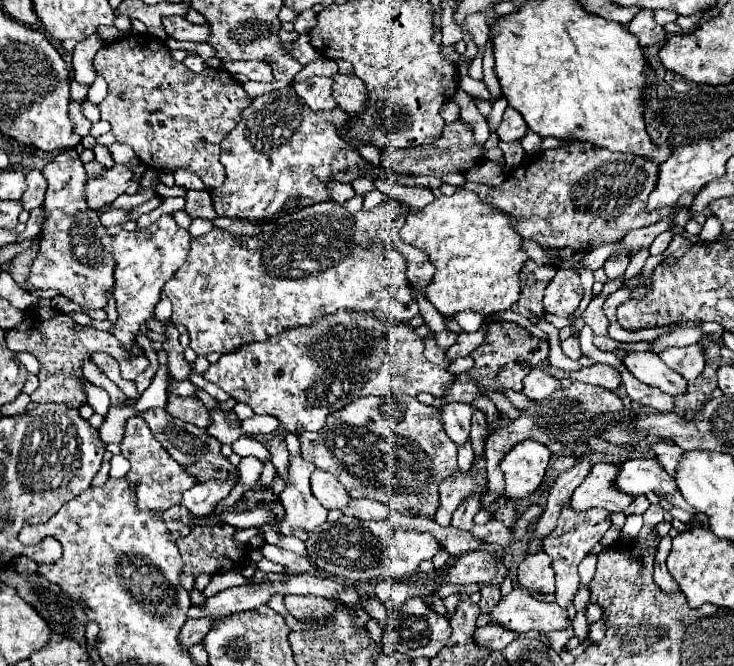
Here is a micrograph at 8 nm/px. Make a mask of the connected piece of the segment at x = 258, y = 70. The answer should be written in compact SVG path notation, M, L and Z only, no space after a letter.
M227 61L223 63L223 67L231 75L243 75L249 81L273 81L271 65L267 65L265 61Z

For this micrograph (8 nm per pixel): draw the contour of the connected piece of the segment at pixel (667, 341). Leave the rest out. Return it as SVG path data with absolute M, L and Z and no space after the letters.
M679 327L679 329L673 329L671 333L667 335L659 335L659 339L655 341L655 353L659 353L663 347L687 347L687 345L693 345L697 343L705 333L697 327Z

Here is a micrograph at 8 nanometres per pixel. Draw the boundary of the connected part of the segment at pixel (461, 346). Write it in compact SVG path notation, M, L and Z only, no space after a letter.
M495 319L485 321L483 327L481 327L479 331L475 331L475 333L465 333L465 331L463 331L463 333L457 337L455 345L447 351L447 357L449 357L449 359L457 359L457 357L463 357L463 355L469 355L471 351L475 351L475 349L485 341L489 323L495 323Z

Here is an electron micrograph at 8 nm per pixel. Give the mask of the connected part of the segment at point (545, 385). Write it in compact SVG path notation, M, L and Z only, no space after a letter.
M537 367L529 373L529 377L525 377L523 381L523 393L529 397L529 399L545 399L549 397L551 393L555 393L557 389L561 389L561 381L553 375L549 375L545 369Z

